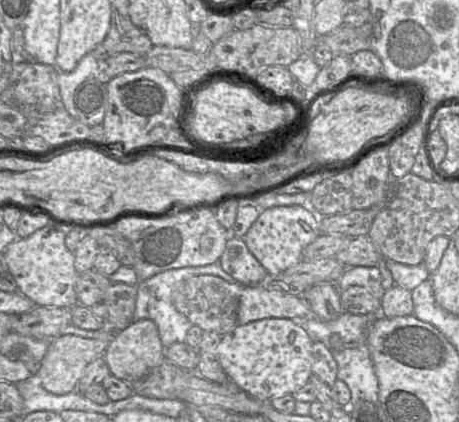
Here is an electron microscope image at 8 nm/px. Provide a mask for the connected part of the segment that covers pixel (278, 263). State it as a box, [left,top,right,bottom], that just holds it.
[242,205,326,274]

